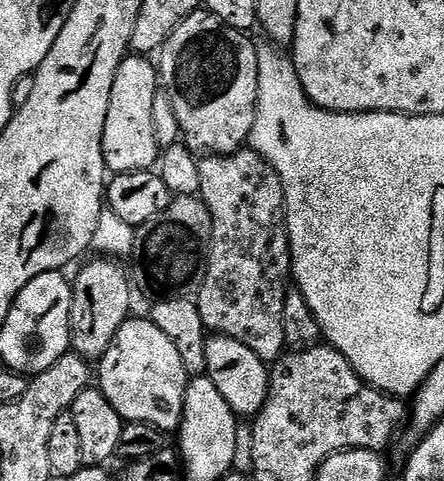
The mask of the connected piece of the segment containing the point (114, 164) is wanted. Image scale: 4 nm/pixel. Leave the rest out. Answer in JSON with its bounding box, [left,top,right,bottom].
[103,54,161,173]

